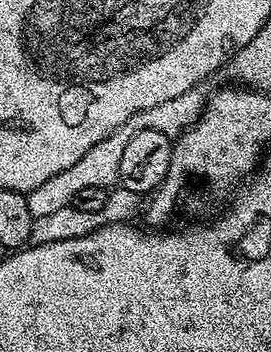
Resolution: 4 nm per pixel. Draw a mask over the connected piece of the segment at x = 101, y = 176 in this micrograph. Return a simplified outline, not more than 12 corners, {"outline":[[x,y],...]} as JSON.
{"outline":[[196,87],[137,112],[80,162],[26,193],[32,218],[70,206],[88,186],[117,185],[140,130],[181,136],[202,113]]}

